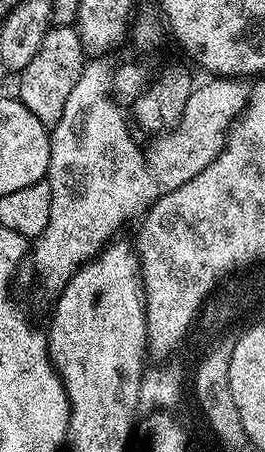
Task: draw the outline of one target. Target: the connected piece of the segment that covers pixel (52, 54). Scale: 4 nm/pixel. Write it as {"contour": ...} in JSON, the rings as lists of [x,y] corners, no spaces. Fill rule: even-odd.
{"contour":[[[52,26],[44,34],[44,42],[40,42],[40,50],[36,50],[32,62],[21,70],[22,81],[18,84],[17,99],[22,101],[40,122],[53,126],[60,122],[60,114],[64,114],[64,102],[68,102],[68,94],[80,82],[82,69],[86,67],[88,57],[82,48],[77,27],[60,28]]]}

